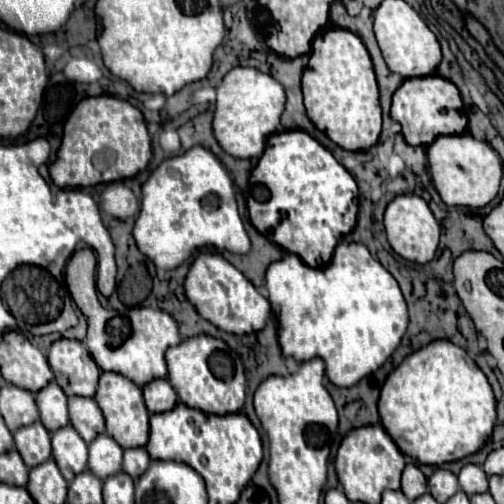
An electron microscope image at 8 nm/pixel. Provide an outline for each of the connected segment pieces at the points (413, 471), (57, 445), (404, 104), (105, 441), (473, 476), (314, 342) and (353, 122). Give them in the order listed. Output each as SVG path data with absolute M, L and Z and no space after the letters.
M407 463L405 469L403 469L401 491L405 493L405 497L409 501L415 501L415 497L427 493L427 479L425 479L425 475L413 463Z
M71 425L51 433L51 447L53 459L67 481L73 481L77 473L87 469L87 443Z
M439 75L405 79L393 93L391 117L401 123L401 133L409 145L427 147L441 135L461 135L467 129L459 89Z
M107 433L97 435L97 439L89 445L89 469L99 479L107 479L121 471L121 463L123 449L117 445L117 441L107 437Z
M473 463L463 465L463 469L461 469L461 473L459 473L459 487L461 487L469 497L471 497L471 495L477 495L477 493L485 493L485 491L489 489L485 471L483 471L479 465L473 465Z
M341 241L325 269L311 269L309 265L303 265L297 255L285 253L279 261L267 267L265 287L271 309L279 319L277 339L283 357L293 357L297 363L309 361L313 355L321 357L325 361L325 375L337 387L351 387L365 375L377 371L397 349L407 329L407 305L397 281L377 259L371 257L363 243Z
M325 29L311 43L309 63L301 79L303 103L309 119L331 141L349 151L369 149L381 133L381 105L371 57L363 41L347 29Z

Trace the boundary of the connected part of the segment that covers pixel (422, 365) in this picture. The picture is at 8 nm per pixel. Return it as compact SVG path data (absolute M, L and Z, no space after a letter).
M439 339L405 357L403 363L389 373L381 387L379 417L381 425L403 455L423 465L443 465L479 451L491 437L495 425L495 395L487 377L467 351L447 339Z

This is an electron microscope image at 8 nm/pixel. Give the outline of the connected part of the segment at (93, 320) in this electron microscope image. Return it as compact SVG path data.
M81 249L71 257L67 265L67 275L65 275L73 301L87 317L85 347L91 353L93 361L101 371L121 373L123 377L135 381L135 385L139 387L147 385L147 381L153 381L153 379L165 379L167 377L165 349L169 345L181 343L175 319L169 313L161 309L151 309L151 307L135 307L135 309L129 309L125 315L119 315L115 309L105 309L97 301L95 267L97 267L97 261L93 251Z

